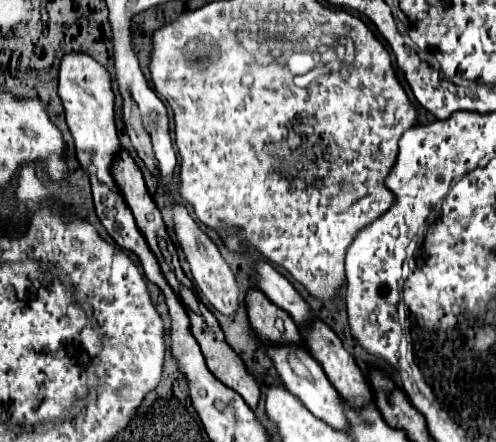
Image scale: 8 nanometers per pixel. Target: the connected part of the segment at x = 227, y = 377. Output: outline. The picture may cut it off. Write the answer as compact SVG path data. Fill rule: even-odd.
M198 302L198 306L196 306L194 310L188 308L188 316L190 316L190 322L192 322L192 334L194 334L194 338L198 340L200 348L202 348L202 354L204 354L204 358L206 358L206 364L208 364L210 372L212 372L222 384L226 384L228 388L232 388L234 392L238 392L238 394L244 398L244 402L246 402L252 410L256 410L258 400L260 400L260 382L256 380L256 376L252 376L252 374L248 372L248 368L246 368L246 364L242 362L242 358L226 344L224 334L222 334L222 330L220 330L220 324L218 324L218 320L214 318L214 314L212 314L204 304Z

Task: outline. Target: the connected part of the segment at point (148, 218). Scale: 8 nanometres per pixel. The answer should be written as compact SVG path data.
M122 148L120 154L116 156L116 162L112 164L112 176L114 176L114 180L116 180L118 188L120 188L120 192L122 192L124 200L126 200L126 204L130 206L130 210L132 210L132 214L134 214L134 220L136 220L140 232L144 234L144 238L146 238L150 250L156 254L158 264L160 264L160 268L162 268L162 272L164 272L168 284L176 290L177 294L181 286L193 289L192 282L186 278L186 274L184 274L182 268L180 268L180 262L178 262L178 250L176 250L172 238L170 238L168 232L166 232L166 226L164 226L164 222L162 222L162 214L160 214L160 210L156 208L156 204L152 202L152 198L150 198L150 194L148 194L148 190L146 190L142 172L140 172L138 164L134 162L134 158L132 158L124 148Z

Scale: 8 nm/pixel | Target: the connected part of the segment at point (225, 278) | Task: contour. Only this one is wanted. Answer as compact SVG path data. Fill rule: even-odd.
M176 206L174 208L174 222L176 222L176 236L178 242L186 254L186 260L192 268L192 276L200 288L200 292L206 296L206 300L224 316L234 316L238 310L238 282L230 270L230 266L224 262L224 258L218 252L218 246L198 228L198 224L190 218L186 208Z

